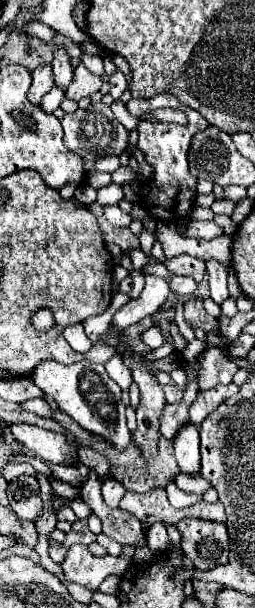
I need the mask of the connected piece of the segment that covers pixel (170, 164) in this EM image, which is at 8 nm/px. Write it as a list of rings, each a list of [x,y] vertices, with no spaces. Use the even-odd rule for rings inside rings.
[[[159,94],[153,96],[149,100],[137,100],[131,98],[127,102],[127,110],[139,118],[139,142],[137,148],[145,154],[145,160],[155,168],[155,176],[151,178],[151,182],[145,182],[145,198],[143,198],[143,206],[147,208],[147,212],[161,220],[161,222],[177,222],[181,218],[185,218],[189,214],[189,208],[193,206],[195,194],[197,194],[197,178],[189,174],[189,164],[187,164],[187,150],[189,150],[189,142],[193,138],[193,134],[197,134],[199,130],[205,130],[209,124],[205,122],[205,118],[199,116],[199,112],[191,110],[189,106],[181,104],[175,96],[171,94]],[[159,108],[175,108],[175,110],[183,110],[187,114],[187,124],[167,124],[167,122],[153,122],[153,120],[145,120],[145,116],[153,110]]]

